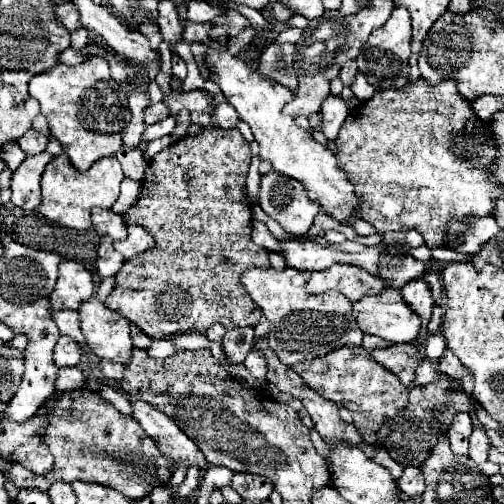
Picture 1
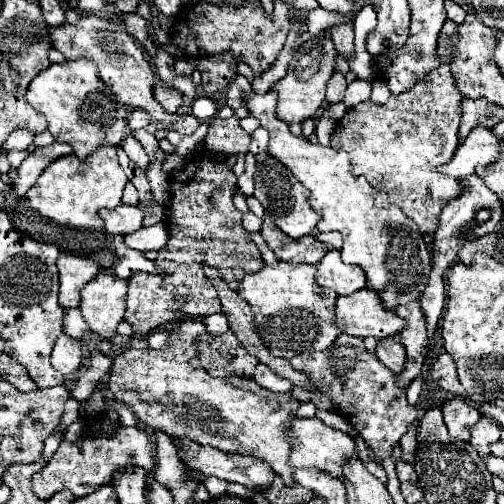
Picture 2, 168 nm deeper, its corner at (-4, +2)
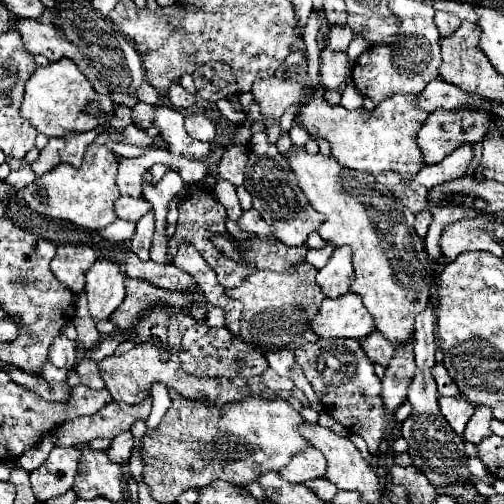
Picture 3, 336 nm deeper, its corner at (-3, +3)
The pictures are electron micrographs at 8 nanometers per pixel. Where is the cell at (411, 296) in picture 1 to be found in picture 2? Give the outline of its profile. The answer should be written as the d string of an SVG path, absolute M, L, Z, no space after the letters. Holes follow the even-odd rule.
M419 300L405 304L405 310L397 308L397 312L401 318L407 320L405 330L399 334L399 342L407 350L407 364L405 364L405 372L401 372L401 376L399 376L399 384L409 386L409 382L417 374L421 374L421 368L425 362L425 352L429 348L429 336L427 336L427 328L425 328L425 314L421 310Z

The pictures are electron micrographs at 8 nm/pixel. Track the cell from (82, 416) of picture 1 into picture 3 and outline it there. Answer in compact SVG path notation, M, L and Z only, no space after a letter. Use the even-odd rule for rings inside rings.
M54 447L48 459L42 463L42 467L30 473L30 483L36 499L48 501L52 497L64 495L74 483L78 459L80 459L80 449Z

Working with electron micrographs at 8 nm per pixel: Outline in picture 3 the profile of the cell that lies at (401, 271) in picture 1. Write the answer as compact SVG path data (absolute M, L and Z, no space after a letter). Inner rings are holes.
M292 149L288 155L284 155L300 183L300 189L308 197L310 205L326 215L326 221L320 225L318 233L322 239L332 243L334 247L350 245L354 251L354 273L356 279L350 285L350 293L356 293L362 297L364 307L374 317L374 327L394 345L404 345L414 339L414 319L418 313L422 313L430 299L430 285L434 279L434 261L428 257L424 239L416 235L414 231L414 215L380 183L374 181L370 175L360 175L358 171L350 171L346 167L340 167L336 159L324 157L322 153L310 155L304 149Z

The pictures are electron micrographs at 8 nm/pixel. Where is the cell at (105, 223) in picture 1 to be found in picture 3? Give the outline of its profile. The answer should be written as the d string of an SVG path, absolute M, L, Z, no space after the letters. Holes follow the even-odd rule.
M120 197L116 201L116 215L120 219L136 223L140 217L144 217L152 209L152 203L144 197Z

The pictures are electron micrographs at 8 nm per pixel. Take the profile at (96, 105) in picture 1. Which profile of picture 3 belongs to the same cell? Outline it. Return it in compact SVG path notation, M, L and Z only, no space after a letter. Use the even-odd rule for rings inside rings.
M62 57L46 67L36 67L32 77L26 81L26 93L20 107L20 115L28 119L38 133L46 137L60 137L72 131L90 131L96 127L108 127L112 115L112 99L96 93L90 81L80 73L74 61Z

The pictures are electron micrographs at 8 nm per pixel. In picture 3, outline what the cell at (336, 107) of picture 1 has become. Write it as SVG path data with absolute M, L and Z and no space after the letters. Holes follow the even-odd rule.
M328 47L322 49L322 63L320 63L320 79L324 89L336 89L348 77L350 59L346 53L332 51Z

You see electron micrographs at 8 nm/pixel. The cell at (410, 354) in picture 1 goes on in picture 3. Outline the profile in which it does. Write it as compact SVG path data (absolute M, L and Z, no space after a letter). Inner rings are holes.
M372 331L370 335L366 335L362 341L360 341L364 353L372 359L372 363L378 363L382 367L386 367L394 355L394 347L378 333L378 331Z

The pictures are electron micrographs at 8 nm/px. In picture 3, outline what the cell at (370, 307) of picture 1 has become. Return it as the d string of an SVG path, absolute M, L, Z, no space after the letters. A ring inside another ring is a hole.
M346 293L338 299L324 299L322 301L318 315L312 319L312 331L324 339L338 339L338 337L364 339L364 335L372 333L372 317L368 315L368 311L364 311L364 305L360 303L358 295Z

